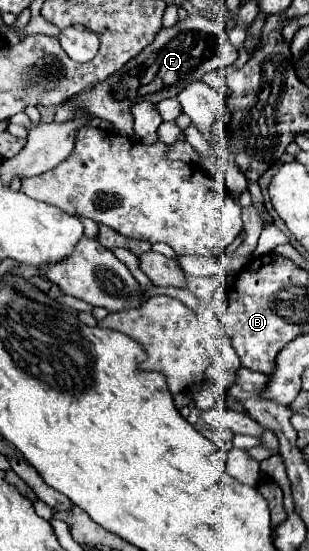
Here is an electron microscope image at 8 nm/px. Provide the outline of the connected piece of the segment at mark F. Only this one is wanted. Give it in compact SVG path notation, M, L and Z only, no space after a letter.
M189 16L177 22L173 28L163 28L157 38L143 48L137 58L129 60L117 74L111 74L107 80L97 86L83 90L55 108L55 122L63 124L77 118L77 112L93 114L97 118L109 120L115 126L115 132L121 136L133 136L133 116L131 106L145 100L163 100L177 98L181 88L189 82L199 80L211 70L231 66L239 58L235 46L229 42L227 28L223 22L209 20L205 16Z

